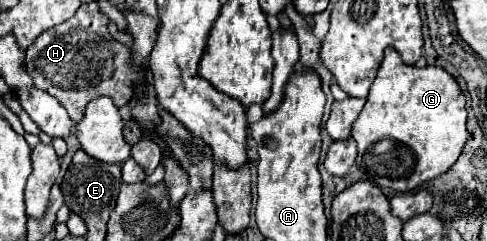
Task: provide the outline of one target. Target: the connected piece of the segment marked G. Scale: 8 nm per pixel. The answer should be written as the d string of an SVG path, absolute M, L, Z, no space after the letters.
M387 48L377 78L369 90L367 102L357 122L353 122L351 136L359 148L357 166L365 174L365 178L375 186L391 188L397 192L409 192L421 186L423 182L445 174L455 164L467 140L465 120L467 120L465 96L457 80L449 72L445 72L441 66L425 66L425 68L407 66L393 48Z

